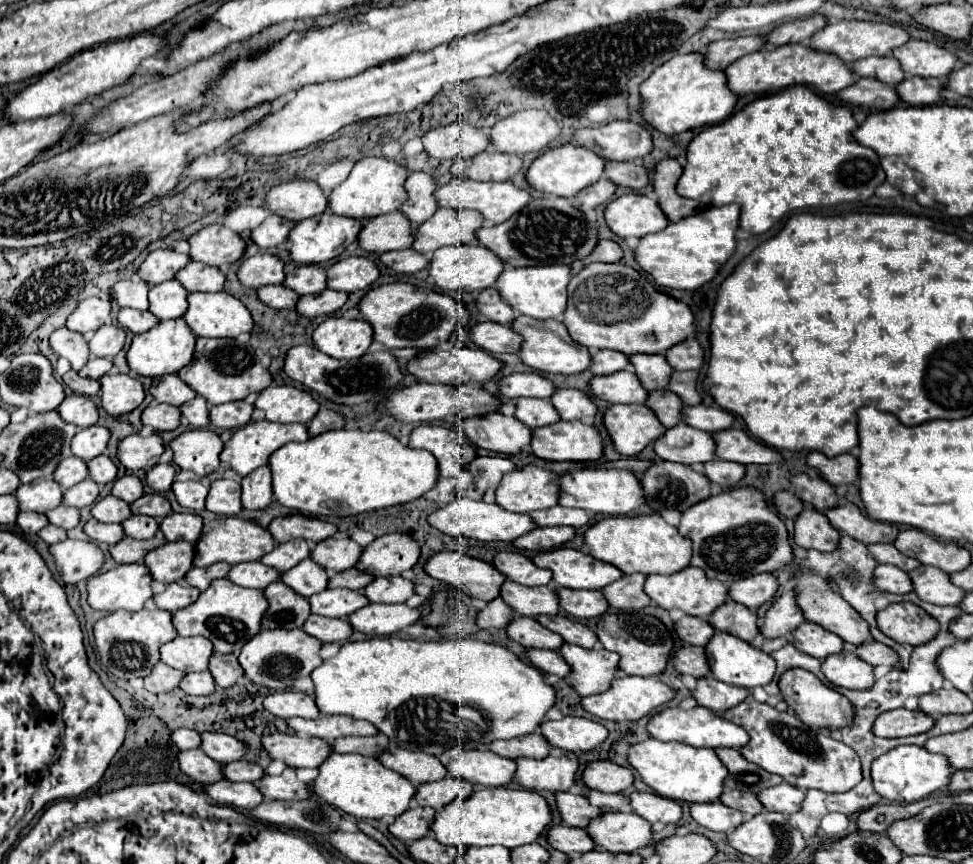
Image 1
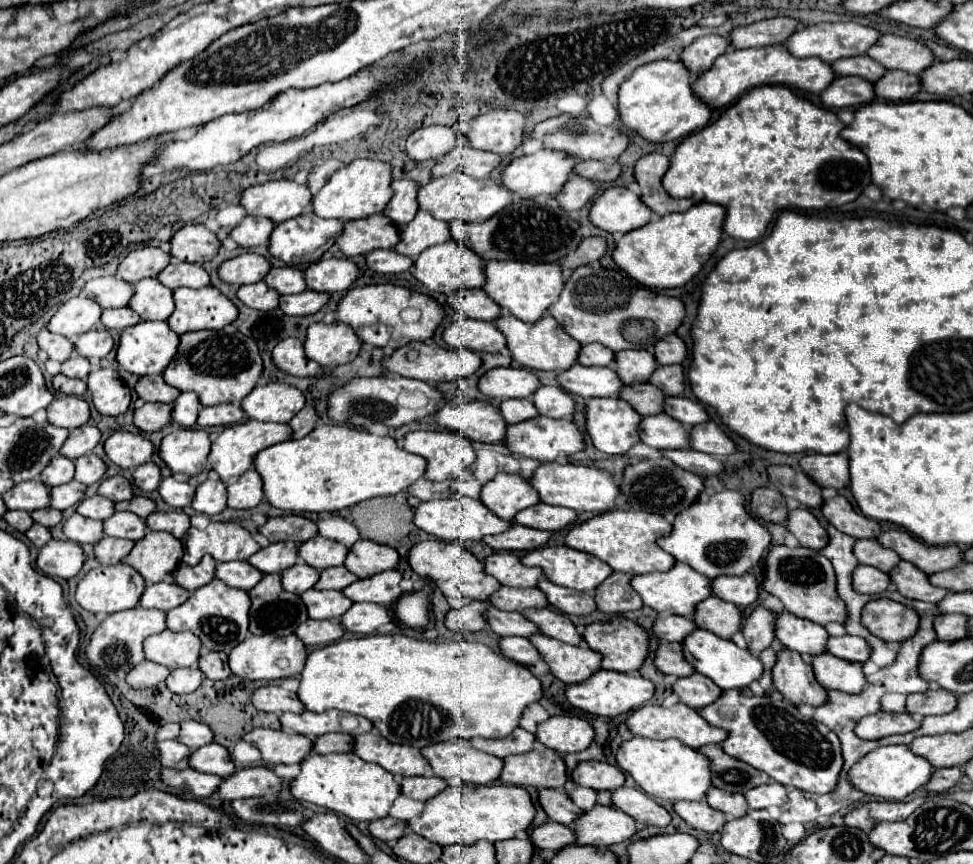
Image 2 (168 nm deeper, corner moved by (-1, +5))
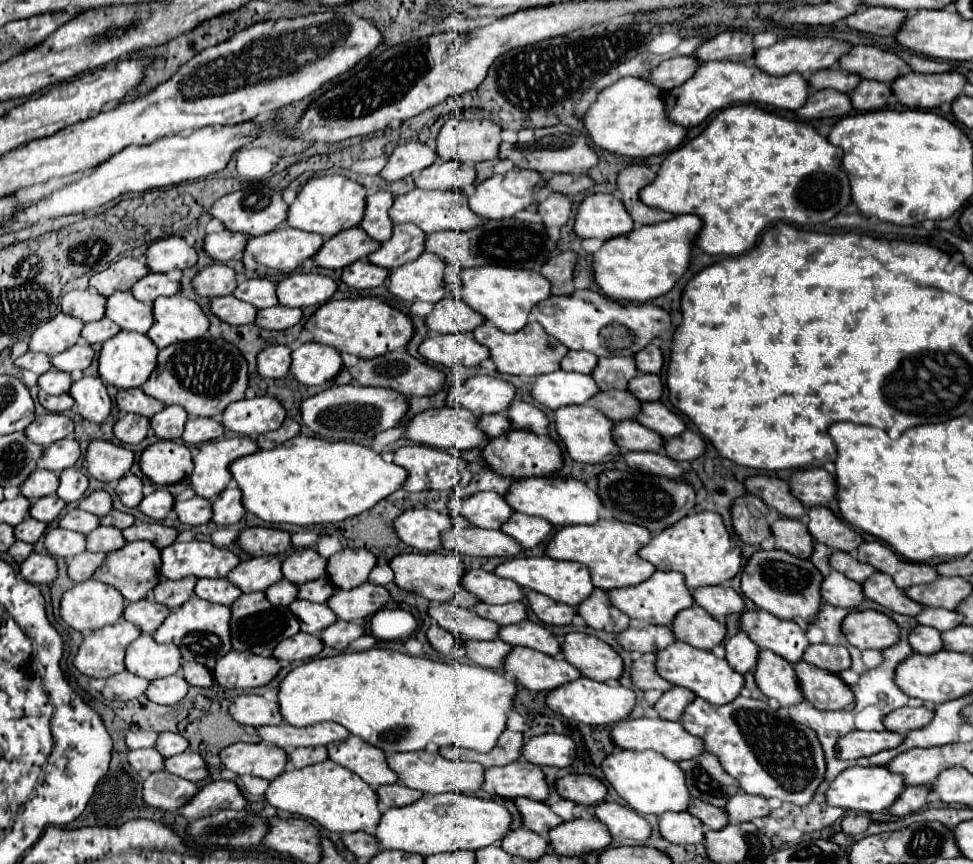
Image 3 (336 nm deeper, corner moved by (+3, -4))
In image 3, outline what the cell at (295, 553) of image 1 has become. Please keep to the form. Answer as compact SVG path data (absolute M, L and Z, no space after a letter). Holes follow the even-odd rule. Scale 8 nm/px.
M255 556L243 560L237 568L233 568L227 578L239 586L243 592L263 592L271 584L283 578L281 572L281 558L279 556Z

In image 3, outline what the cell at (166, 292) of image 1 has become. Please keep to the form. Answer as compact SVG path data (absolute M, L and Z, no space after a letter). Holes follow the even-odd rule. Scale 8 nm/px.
M115 292L107 298L107 318L111 318L115 324L119 324L123 330L141 332L147 334L153 322L151 304L139 302L129 292Z

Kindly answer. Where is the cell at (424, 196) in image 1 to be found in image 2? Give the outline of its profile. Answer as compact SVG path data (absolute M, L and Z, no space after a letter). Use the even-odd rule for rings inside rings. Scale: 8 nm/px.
M401 179L401 181L393 181L391 189L393 189L393 197L387 203L387 207L383 209L383 215L387 215L397 227L407 225L419 211L419 205L415 201L419 187L417 183L409 179Z

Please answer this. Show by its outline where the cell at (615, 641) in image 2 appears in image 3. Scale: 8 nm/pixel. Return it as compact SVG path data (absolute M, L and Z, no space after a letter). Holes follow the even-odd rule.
M571 632L565 636L563 656L581 670L583 676L609 682L619 680L623 674L623 658L597 636Z

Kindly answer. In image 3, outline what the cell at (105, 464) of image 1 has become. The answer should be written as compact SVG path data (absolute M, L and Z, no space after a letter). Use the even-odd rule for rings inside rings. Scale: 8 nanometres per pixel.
M67 468L59 474L59 488L57 488L57 496L63 498L67 504L77 502L79 498L83 498L87 486L89 486L89 478L77 470L77 468Z

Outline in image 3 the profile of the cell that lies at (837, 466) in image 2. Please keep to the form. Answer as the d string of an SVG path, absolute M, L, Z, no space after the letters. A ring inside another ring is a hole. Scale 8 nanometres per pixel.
M807 468L791 476L791 492L805 508L827 506L835 498L835 476L825 468Z

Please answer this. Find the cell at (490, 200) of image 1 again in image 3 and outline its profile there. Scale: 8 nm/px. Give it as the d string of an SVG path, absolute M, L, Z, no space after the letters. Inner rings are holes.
M415 188L409 194L395 198L395 204L391 206L391 220L395 224L413 222L425 234L433 234L439 230L471 230L473 226L483 222L483 218L479 218L473 210L469 210L467 196L463 192L453 192L453 190L437 192L437 190L421 190L421 188Z

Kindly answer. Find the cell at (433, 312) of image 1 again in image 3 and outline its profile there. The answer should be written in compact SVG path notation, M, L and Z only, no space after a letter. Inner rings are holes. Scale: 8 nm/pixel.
M375 296L329 300L305 324L313 332L313 340L337 348L341 354L357 354L361 358L377 358L409 344L415 336L415 324L409 314L385 304Z

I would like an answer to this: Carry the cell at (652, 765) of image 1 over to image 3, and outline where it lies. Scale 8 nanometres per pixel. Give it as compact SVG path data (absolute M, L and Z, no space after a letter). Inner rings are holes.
M617 748L603 760L603 772L607 782L617 790L617 794L639 814L657 814L675 810L687 810L691 796L687 794L687 784L683 778L683 770L677 762L663 758L651 750L647 752L631 752Z

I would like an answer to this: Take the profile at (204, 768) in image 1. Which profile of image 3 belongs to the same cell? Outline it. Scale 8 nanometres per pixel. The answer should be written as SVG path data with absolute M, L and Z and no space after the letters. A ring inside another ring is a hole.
M141 748L141 750L129 750L129 764L137 772L159 772L163 770L163 756L155 748Z

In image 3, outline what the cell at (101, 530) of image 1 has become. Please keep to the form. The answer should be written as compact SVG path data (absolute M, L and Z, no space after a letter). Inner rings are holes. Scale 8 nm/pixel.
M53 528L45 536L45 548L51 556L73 558L79 552L87 550L87 542L85 542L85 534L79 534L73 530L63 530L63 528Z

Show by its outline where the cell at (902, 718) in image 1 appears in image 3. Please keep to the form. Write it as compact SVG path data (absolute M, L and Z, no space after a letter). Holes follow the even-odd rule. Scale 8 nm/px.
M853 730L847 736L839 738L837 750L839 750L841 760L861 758L861 756L871 756L887 748L897 748L899 744L903 744L903 738L905 738L903 734L891 732L891 730L881 730L881 732Z

